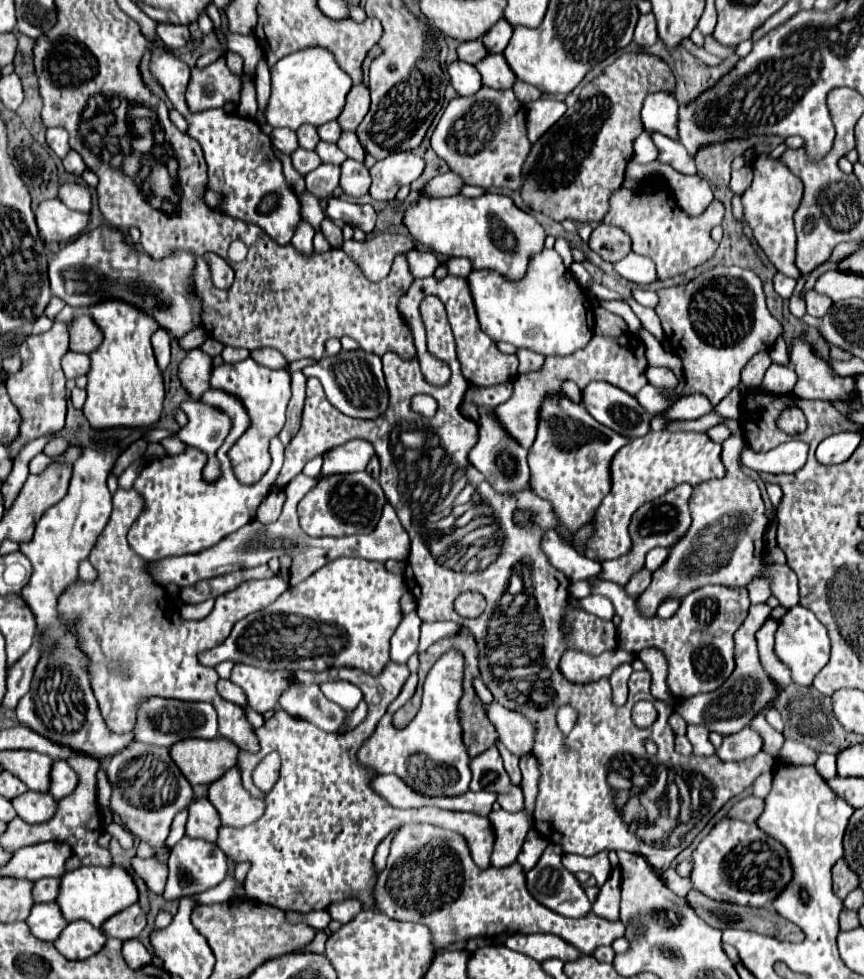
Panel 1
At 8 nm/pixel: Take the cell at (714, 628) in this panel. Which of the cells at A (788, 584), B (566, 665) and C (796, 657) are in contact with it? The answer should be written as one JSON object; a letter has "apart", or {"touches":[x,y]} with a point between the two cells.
{"A":{"touches":[714,584]},"B":{"touches":[626,651]},"C":"apart"}

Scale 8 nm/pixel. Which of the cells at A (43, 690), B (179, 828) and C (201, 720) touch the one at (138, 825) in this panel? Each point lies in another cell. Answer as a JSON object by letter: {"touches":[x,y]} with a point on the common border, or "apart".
{"A":{"touches":[119,751]},"B":{"touches":[169,828]},"C":{"touches":[150,744]}}

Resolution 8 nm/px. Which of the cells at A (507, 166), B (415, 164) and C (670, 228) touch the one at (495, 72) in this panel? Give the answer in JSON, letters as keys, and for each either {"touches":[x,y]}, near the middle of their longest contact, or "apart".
{"A":{"touches":[495,88]},"B":"apart","C":"apart"}

